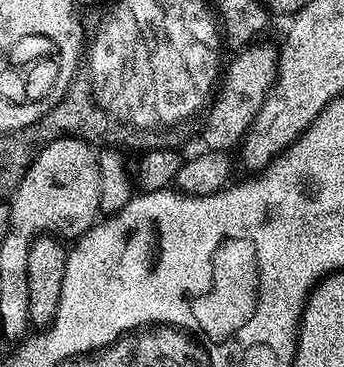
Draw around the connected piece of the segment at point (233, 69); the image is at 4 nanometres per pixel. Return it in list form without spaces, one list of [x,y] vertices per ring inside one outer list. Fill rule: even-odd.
[[[253,44],[242,49],[245,51],[237,55],[228,66],[226,63],[225,73],[210,103],[215,113],[211,116],[209,123],[204,125],[201,133],[201,139],[207,150],[234,151],[234,146],[238,147],[247,137],[257,112],[265,104],[267,93],[273,88],[278,74],[278,51],[274,45],[272,47],[257,45]]]

